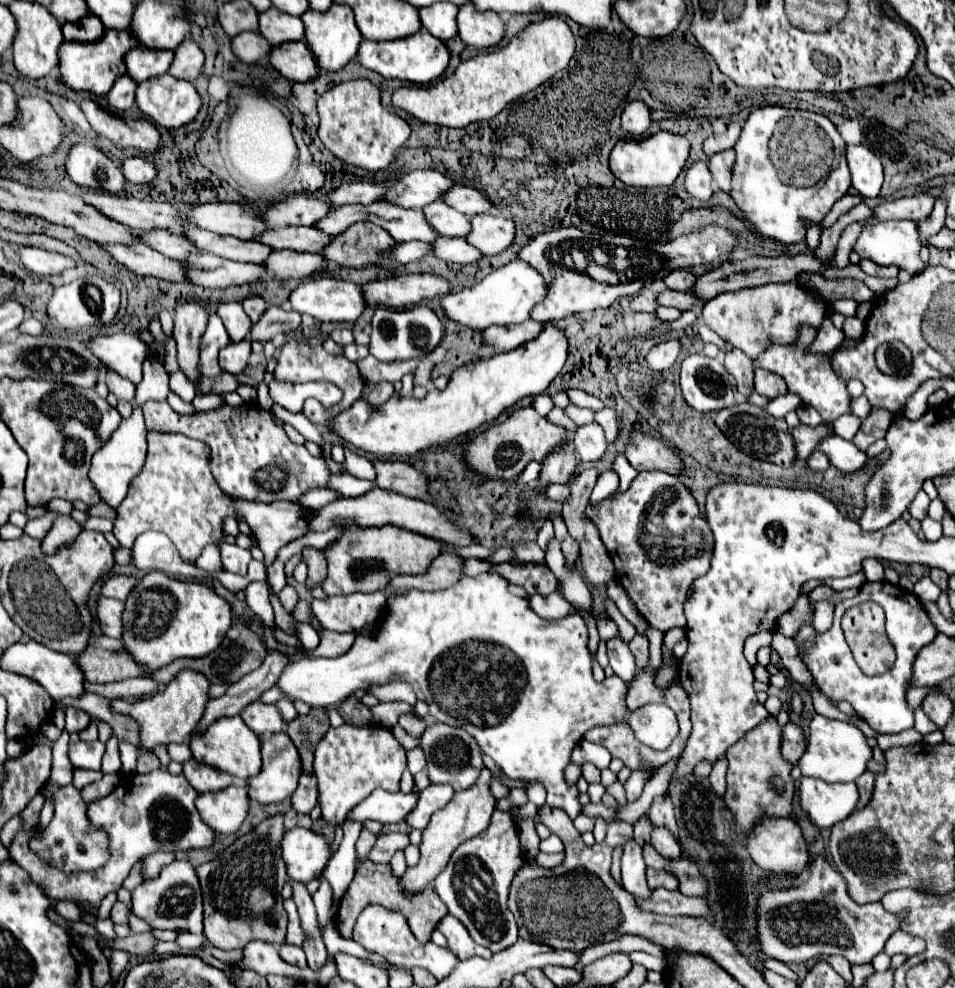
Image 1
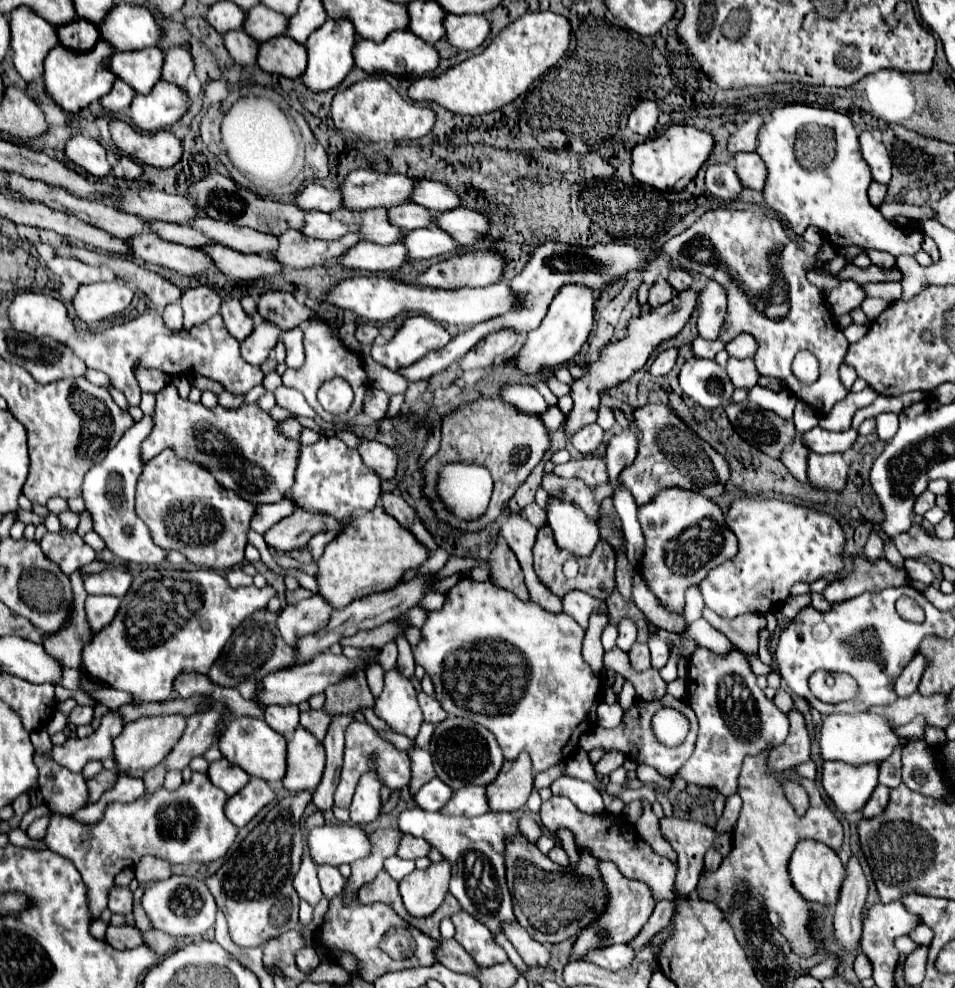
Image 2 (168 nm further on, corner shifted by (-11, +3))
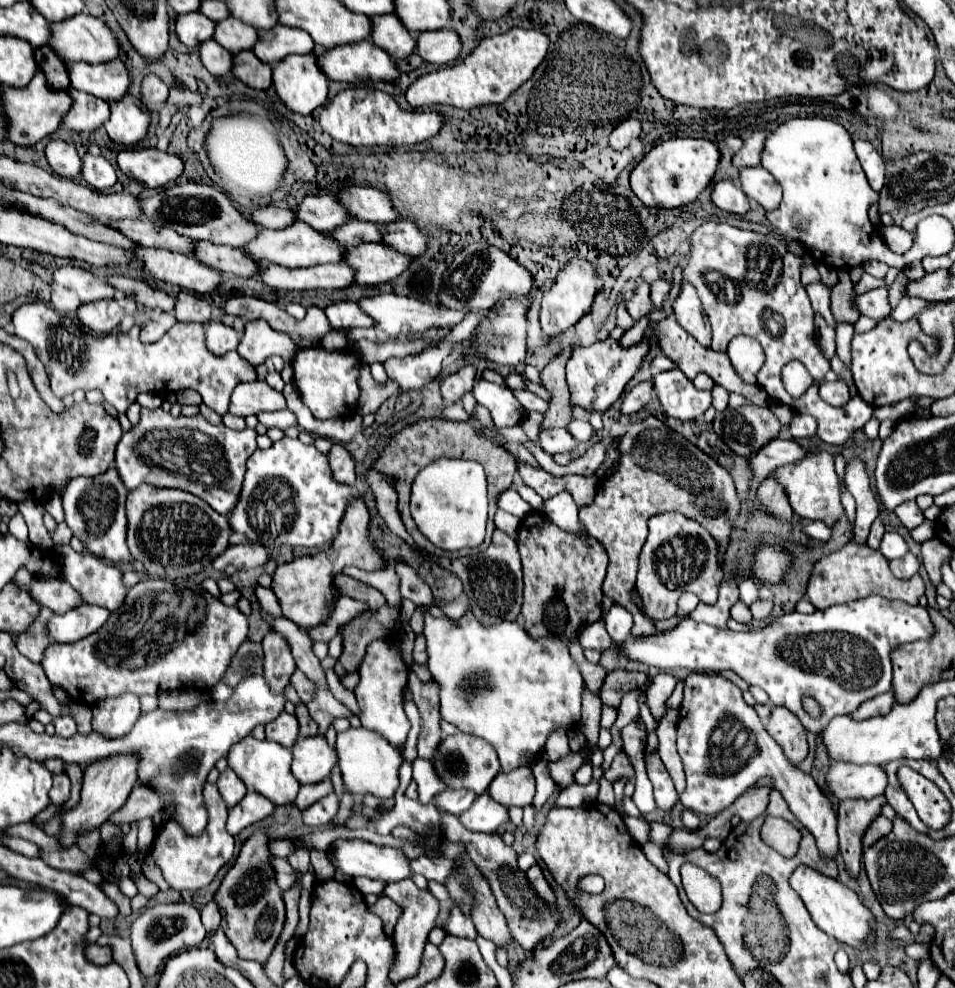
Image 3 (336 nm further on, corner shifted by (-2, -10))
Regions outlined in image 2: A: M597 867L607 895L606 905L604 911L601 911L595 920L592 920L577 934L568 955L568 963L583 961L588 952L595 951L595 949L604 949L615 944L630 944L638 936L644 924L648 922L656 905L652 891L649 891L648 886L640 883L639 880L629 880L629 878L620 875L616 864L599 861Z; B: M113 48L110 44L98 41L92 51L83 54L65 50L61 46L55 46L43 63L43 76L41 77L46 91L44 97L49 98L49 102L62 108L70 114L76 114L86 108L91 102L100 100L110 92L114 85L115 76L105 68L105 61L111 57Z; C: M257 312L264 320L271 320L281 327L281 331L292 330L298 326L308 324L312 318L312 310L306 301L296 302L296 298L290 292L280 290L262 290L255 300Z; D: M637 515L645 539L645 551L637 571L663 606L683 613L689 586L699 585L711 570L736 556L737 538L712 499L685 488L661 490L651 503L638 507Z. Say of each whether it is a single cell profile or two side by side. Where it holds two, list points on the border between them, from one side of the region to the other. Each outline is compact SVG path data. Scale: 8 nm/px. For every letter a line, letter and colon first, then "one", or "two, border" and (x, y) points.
A: one
B: one
C: one
D: one

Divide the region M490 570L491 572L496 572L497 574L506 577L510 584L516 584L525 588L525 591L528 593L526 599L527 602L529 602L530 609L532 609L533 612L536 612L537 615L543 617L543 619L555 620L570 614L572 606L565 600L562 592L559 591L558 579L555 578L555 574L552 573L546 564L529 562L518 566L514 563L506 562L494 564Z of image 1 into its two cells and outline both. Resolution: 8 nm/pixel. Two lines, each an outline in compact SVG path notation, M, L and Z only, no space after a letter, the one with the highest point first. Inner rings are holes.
M506 562L494 564L490 570L506 577L510 584L525 588L528 595L547 596L559 591L558 579L546 564L529 562L518 566Z
M560 591L553 592L547 596L528 595L526 599L529 602L530 609L543 617L543 619L555 620L566 617L572 609L571 604L565 600Z

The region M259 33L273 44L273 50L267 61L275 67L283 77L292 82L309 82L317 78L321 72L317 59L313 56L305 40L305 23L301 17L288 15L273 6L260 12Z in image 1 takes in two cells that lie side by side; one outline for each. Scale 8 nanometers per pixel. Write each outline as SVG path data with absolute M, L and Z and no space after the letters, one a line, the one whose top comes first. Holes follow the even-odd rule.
M275 6L260 12L258 21L259 33L264 35L273 46L305 40L305 23L301 17L288 15Z
M306 40L273 46L267 61L292 82L309 82L321 74Z

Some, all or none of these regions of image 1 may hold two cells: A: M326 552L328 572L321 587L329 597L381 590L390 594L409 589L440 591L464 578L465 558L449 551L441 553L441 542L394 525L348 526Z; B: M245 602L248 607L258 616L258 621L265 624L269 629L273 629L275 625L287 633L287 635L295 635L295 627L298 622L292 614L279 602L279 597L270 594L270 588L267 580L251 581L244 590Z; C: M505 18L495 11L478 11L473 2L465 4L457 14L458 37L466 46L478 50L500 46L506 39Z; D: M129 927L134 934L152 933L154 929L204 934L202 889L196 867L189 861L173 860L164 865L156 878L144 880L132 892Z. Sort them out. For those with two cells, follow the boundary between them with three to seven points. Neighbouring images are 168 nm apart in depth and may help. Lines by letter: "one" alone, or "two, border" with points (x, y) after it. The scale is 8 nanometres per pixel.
A: two, border (441, 553), (422, 574), (399, 574), (386, 586), (386, 589)
B: two, border (270, 594), (268, 598), (273, 609), (275, 624)
C: one
D: two, border (131, 908), (139, 918), (142, 918), (154, 928)

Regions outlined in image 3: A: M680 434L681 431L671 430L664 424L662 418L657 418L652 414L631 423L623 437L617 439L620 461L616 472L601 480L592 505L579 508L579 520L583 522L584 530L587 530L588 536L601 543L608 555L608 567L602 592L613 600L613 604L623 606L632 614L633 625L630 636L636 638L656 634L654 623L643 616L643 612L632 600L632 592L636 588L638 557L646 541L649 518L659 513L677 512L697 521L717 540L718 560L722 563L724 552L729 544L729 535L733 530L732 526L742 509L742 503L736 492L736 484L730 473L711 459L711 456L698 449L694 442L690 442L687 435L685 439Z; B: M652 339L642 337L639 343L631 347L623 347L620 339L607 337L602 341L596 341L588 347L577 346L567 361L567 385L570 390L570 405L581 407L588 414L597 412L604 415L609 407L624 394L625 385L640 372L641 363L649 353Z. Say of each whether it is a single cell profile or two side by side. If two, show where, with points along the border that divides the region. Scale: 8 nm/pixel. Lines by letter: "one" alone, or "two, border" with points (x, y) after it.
A: one
B: one

